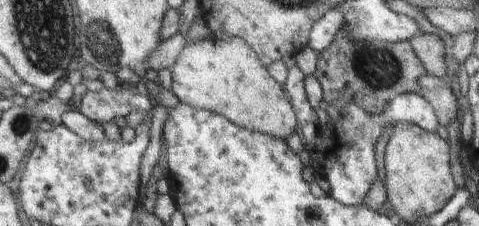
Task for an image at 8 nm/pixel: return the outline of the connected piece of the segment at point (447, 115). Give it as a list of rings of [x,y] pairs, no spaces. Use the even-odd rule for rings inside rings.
[[[424,75],[421,85],[420,95],[432,106],[437,122],[447,127],[457,118],[457,111],[460,109],[450,84],[444,78]]]

